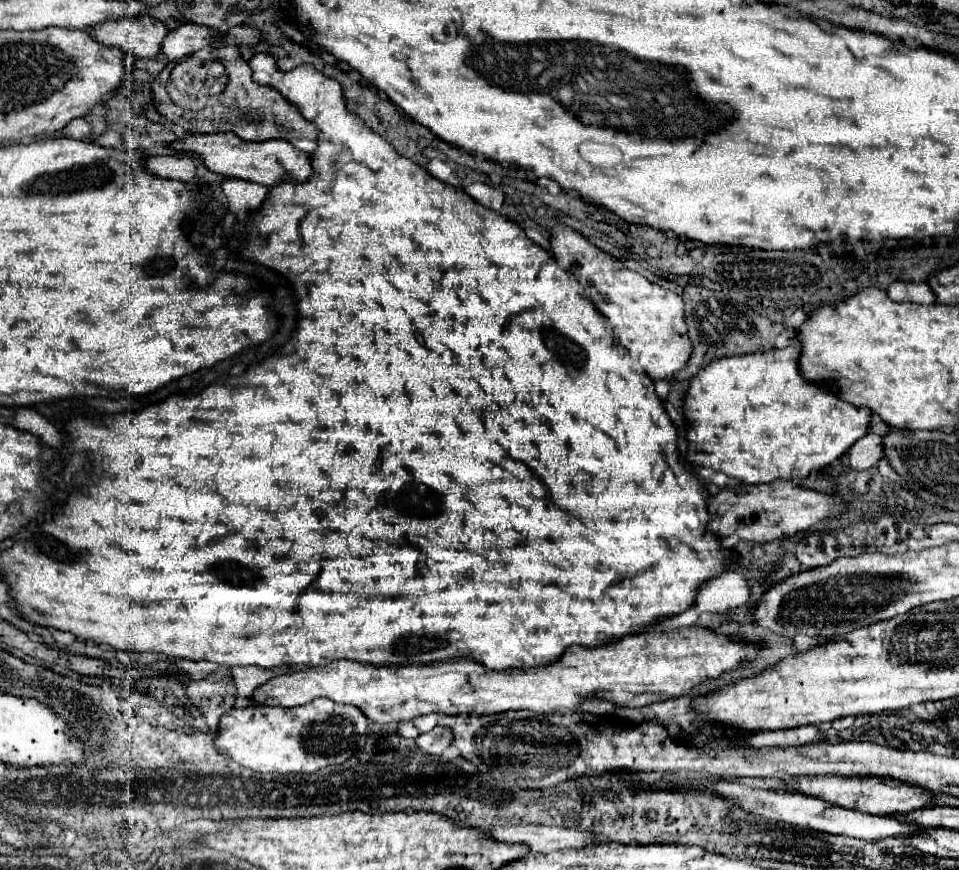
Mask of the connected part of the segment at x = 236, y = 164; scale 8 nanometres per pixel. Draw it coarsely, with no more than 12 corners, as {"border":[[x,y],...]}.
{"border":[[234,132],[172,142],[216,174],[268,188],[312,174],[310,156],[284,138]]}

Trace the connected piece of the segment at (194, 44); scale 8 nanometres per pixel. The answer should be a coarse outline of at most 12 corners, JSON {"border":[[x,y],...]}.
{"border":[[182,24],[166,34],[162,54],[180,60],[214,42],[214,30]]}

